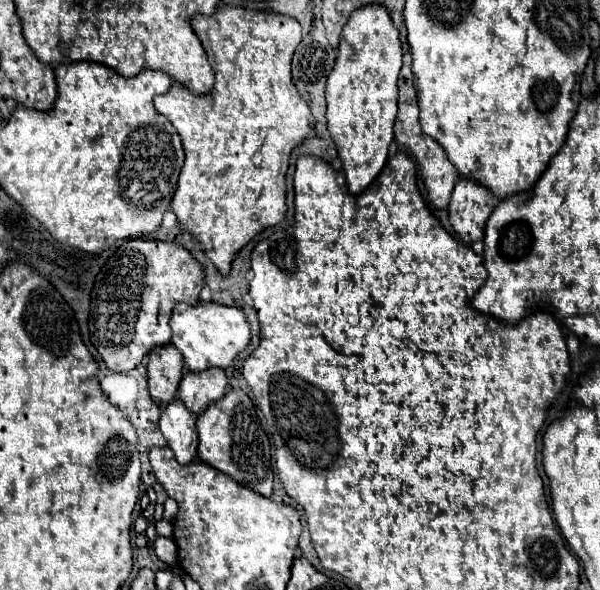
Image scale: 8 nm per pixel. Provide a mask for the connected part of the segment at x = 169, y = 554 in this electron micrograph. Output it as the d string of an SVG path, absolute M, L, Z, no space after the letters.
M157 537L155 539L155 555L159 557L159 561L173 567L177 563L177 545L175 545L175 541L167 539L167 537Z

